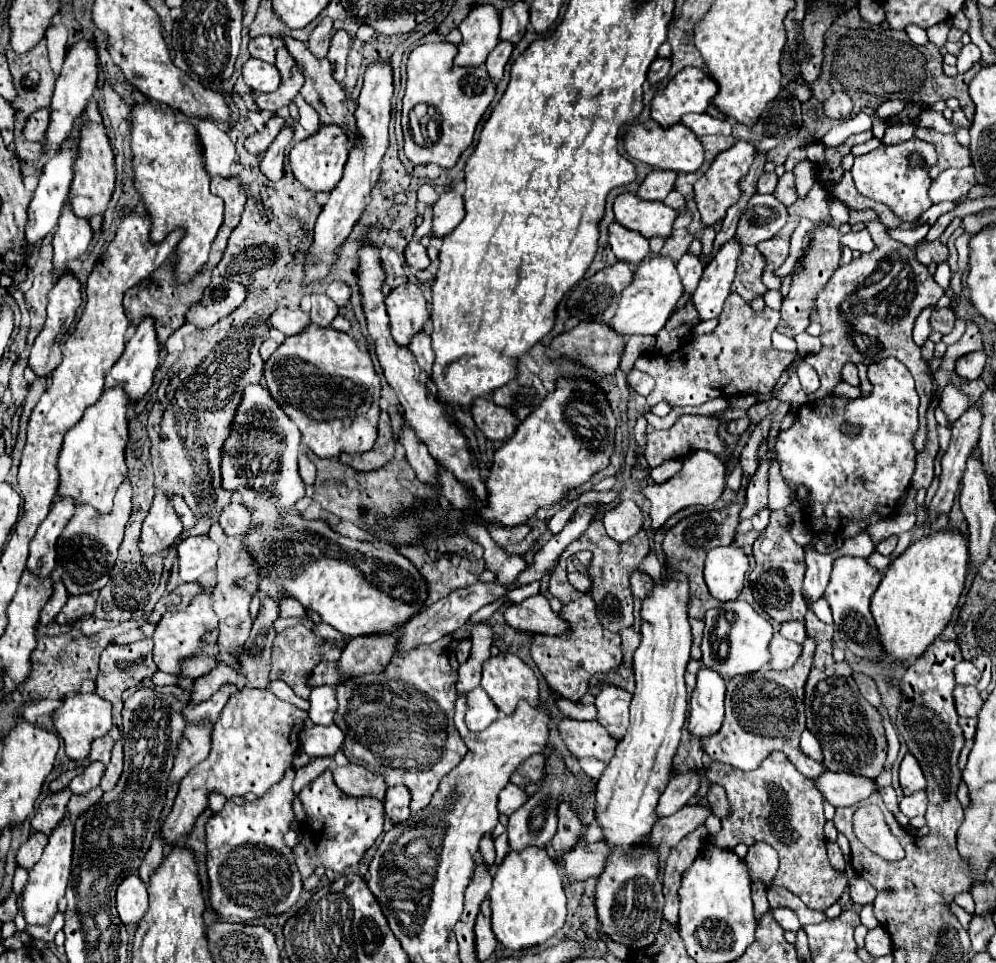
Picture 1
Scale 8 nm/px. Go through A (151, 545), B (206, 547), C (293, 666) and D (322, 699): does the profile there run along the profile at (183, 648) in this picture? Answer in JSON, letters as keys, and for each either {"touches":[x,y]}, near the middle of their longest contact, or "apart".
{"A":"apart","B":{"touches":[204,573]},"C":"apart","D":"apart"}

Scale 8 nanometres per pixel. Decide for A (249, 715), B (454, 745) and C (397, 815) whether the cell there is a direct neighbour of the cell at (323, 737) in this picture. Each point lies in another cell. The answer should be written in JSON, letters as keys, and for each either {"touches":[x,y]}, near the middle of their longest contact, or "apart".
{"A":{"touches":[299,740]},"B":{"touches":[342,732]},"C":"apart"}

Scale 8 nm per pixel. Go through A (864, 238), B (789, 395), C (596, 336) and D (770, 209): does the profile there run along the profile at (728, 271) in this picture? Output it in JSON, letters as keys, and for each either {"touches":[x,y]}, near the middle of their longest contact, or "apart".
{"A":"apart","B":"apart","C":"apart","D":{"touches":[739,240]}}

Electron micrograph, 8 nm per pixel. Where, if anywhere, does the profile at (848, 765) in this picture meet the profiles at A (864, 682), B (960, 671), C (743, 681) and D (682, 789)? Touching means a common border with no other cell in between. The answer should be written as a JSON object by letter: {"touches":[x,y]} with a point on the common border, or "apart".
{"A":{"touches":[859,692]},"B":"apart","C":{"touches":[807,678]},"D":"apart"}

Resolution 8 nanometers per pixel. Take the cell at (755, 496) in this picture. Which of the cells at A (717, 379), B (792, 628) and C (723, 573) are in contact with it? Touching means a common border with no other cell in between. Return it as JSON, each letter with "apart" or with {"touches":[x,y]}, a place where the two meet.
{"A":"apart","B":"apart","C":"apart"}

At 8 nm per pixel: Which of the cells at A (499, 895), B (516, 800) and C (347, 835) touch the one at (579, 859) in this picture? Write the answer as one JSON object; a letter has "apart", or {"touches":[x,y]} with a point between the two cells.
{"A":{"touches":[560,867]},"B":"apart","C":"apart"}

